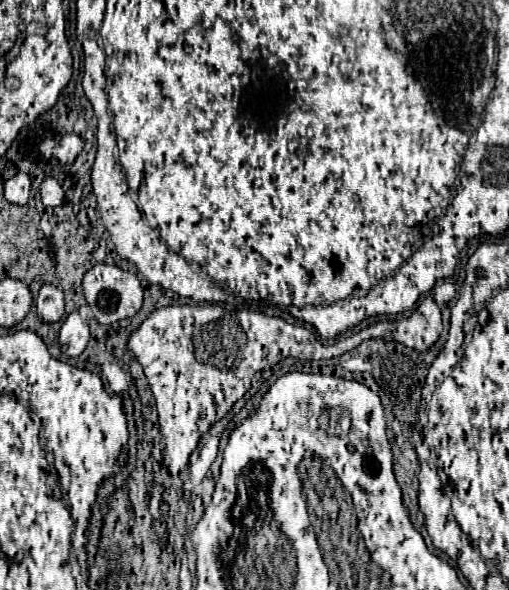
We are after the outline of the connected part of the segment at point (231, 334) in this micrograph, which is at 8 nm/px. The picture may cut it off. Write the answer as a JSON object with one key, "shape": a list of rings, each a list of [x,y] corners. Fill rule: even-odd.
{"shape":[[[427,295],[419,307],[405,319],[399,319],[395,325],[393,321],[381,321],[377,325],[371,325],[363,331],[359,331],[353,337],[345,337],[343,343],[335,345],[323,345],[319,339],[315,339],[315,333],[303,326],[287,323],[281,318],[253,313],[247,309],[241,311],[225,311],[221,305],[167,305],[161,309],[155,309],[129,337],[129,351],[137,357],[137,361],[143,367],[143,373],[147,377],[147,383],[153,391],[157,413],[159,413],[159,429],[165,443],[165,457],[163,465],[169,469],[171,475],[177,475],[189,461],[189,455],[195,451],[199,439],[203,433],[211,429],[211,425],[219,419],[223,419],[231,407],[249,391],[251,377],[255,371],[272,368],[285,357],[297,357],[297,359],[331,359],[341,353],[347,353],[355,349],[363,339],[371,337],[383,337],[393,339],[397,343],[403,343],[405,347],[413,351],[427,351],[441,335],[441,311],[431,295]]]}

